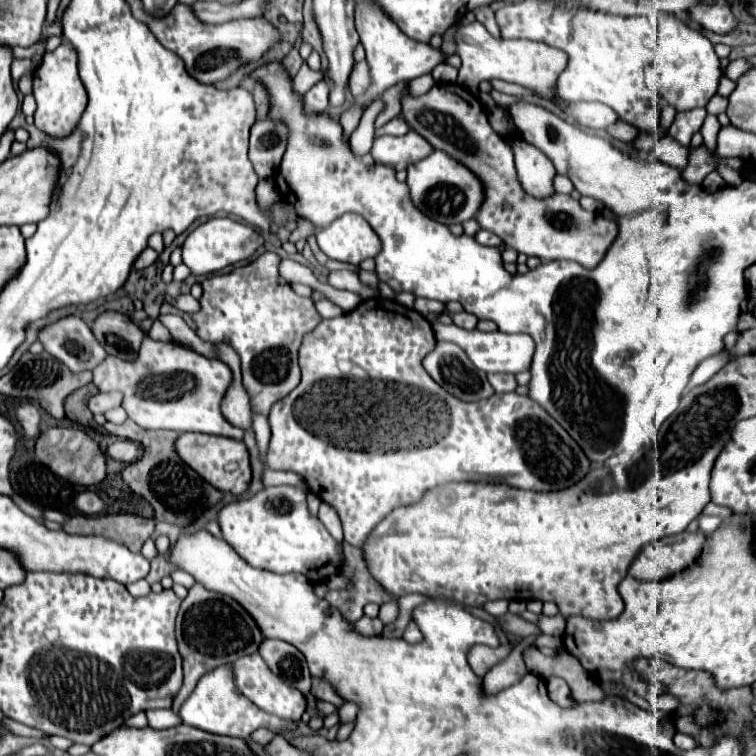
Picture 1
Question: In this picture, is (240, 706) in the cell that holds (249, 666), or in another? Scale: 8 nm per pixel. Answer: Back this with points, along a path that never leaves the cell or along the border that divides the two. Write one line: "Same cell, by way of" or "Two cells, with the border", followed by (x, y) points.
Two cells, with the border (233, 666), (234, 685), (244, 697), (247, 697), (262, 711), (294, 723)

